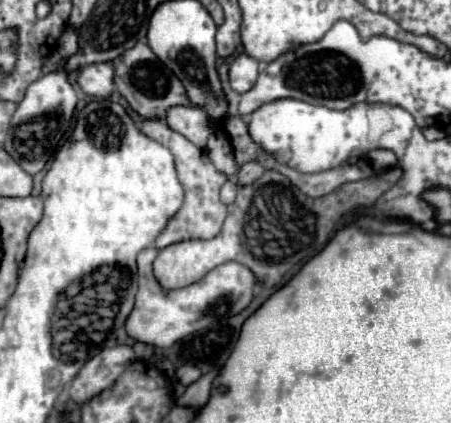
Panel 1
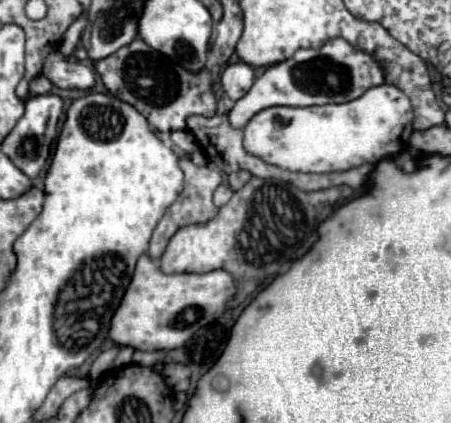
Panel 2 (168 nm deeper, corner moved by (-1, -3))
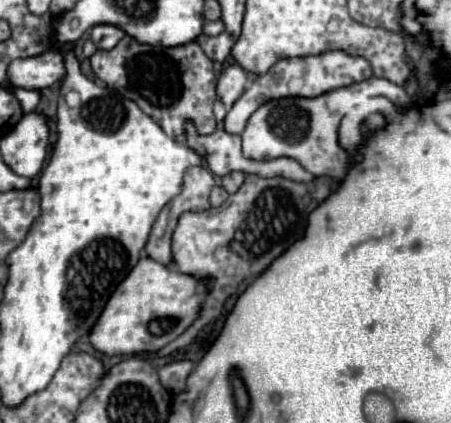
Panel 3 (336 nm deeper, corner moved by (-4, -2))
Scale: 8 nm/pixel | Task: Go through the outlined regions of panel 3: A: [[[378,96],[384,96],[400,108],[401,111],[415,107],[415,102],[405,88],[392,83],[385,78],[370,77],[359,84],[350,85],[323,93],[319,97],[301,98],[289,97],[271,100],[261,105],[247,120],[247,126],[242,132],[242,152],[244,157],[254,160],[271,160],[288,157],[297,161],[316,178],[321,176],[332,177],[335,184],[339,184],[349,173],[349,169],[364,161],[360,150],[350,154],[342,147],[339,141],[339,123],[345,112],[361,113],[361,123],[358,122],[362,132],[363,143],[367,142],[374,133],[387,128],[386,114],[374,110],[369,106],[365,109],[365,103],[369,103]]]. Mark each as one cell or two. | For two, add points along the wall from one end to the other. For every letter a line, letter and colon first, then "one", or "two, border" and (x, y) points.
A: one

